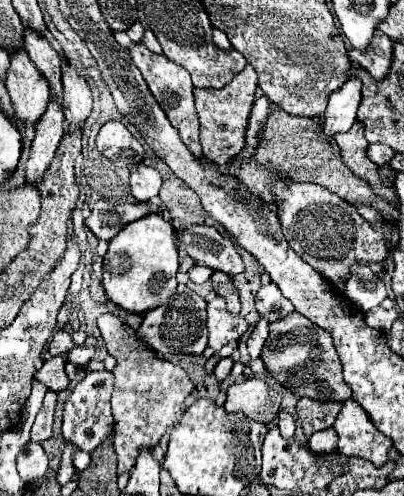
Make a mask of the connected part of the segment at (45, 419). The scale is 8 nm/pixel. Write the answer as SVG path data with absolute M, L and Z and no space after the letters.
M49 390L45 394L45 402L43 408L39 410L33 428L31 428L31 442L43 442L49 440L53 436L53 412L57 406L57 392Z

